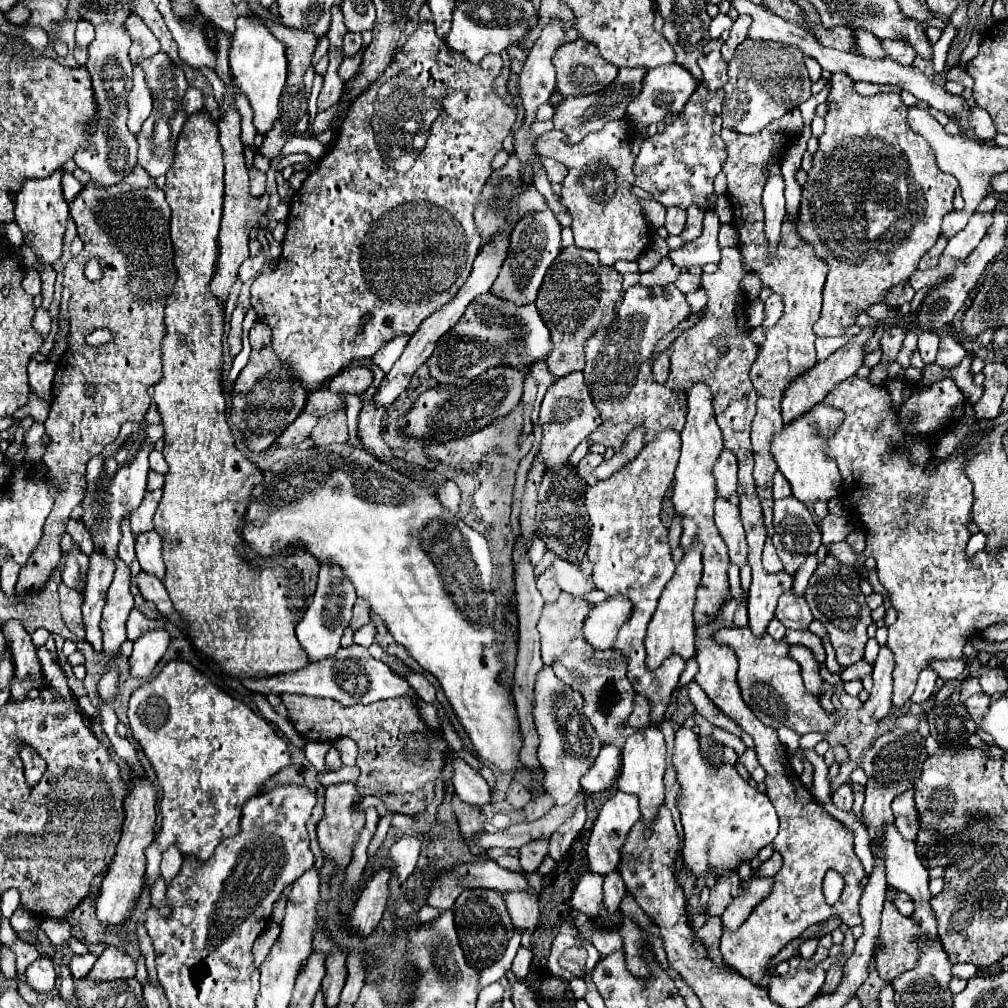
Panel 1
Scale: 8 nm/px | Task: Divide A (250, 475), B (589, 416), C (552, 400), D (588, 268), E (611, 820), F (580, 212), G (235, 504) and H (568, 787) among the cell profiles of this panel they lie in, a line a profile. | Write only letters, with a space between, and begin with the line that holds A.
A G
B C
D
E
F
H

